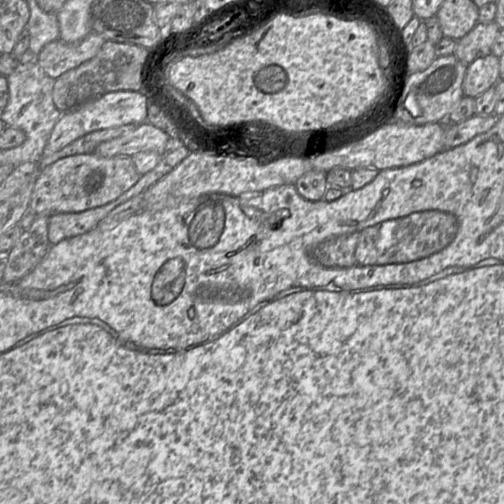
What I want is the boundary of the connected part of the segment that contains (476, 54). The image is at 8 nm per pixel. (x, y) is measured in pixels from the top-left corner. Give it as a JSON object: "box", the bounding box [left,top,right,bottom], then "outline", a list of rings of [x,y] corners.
{"box":[453,21,499,65],"outline":[[[494,21],[478,22],[471,31],[457,40],[453,55],[464,65],[469,65],[477,58],[490,54],[499,30]]]}

